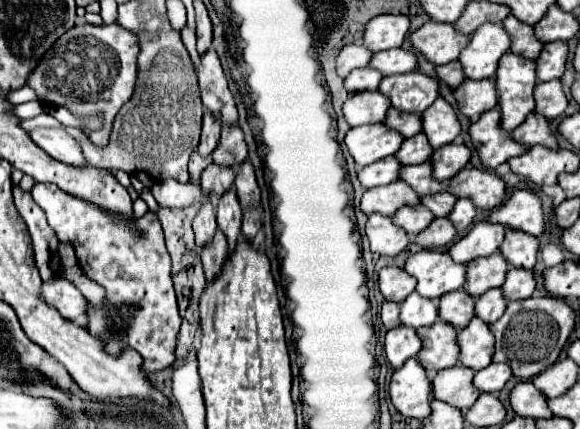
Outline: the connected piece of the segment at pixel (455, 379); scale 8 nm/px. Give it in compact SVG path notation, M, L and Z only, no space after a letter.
M462 365L438 371L438 375L432 381L434 397L466 411L468 407L474 405L474 401L480 395L480 391L474 387L472 379L474 379L474 371L468 371Z

